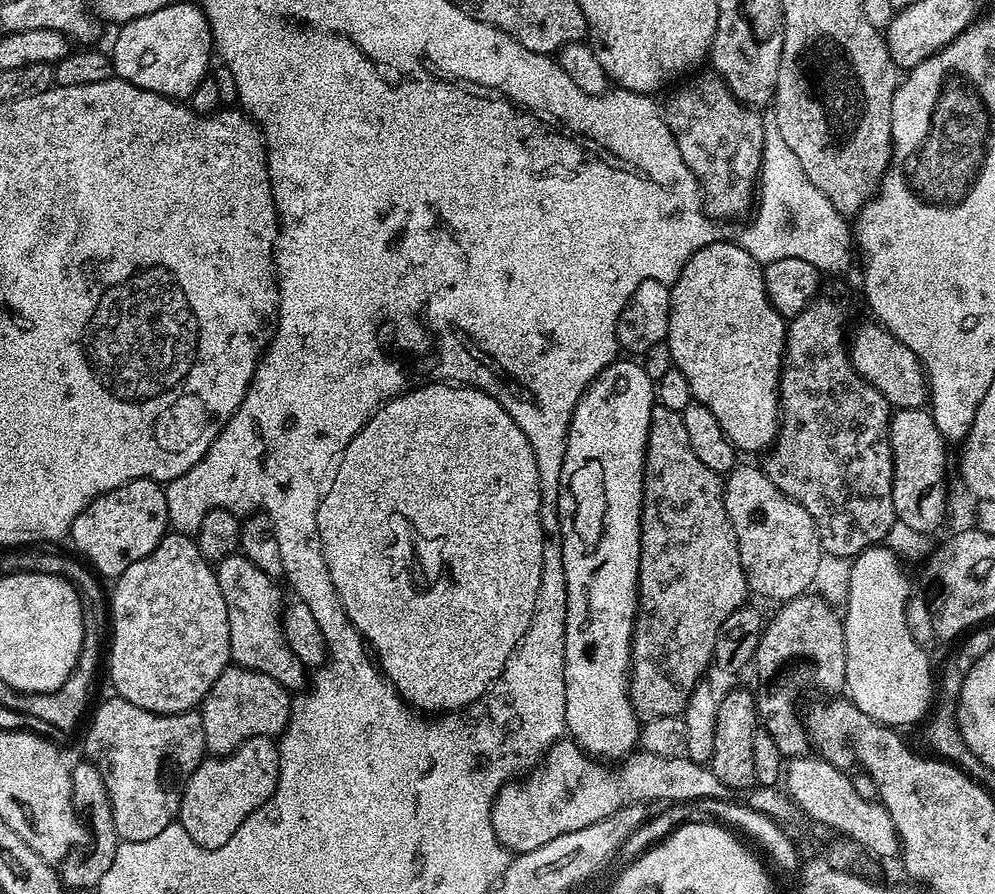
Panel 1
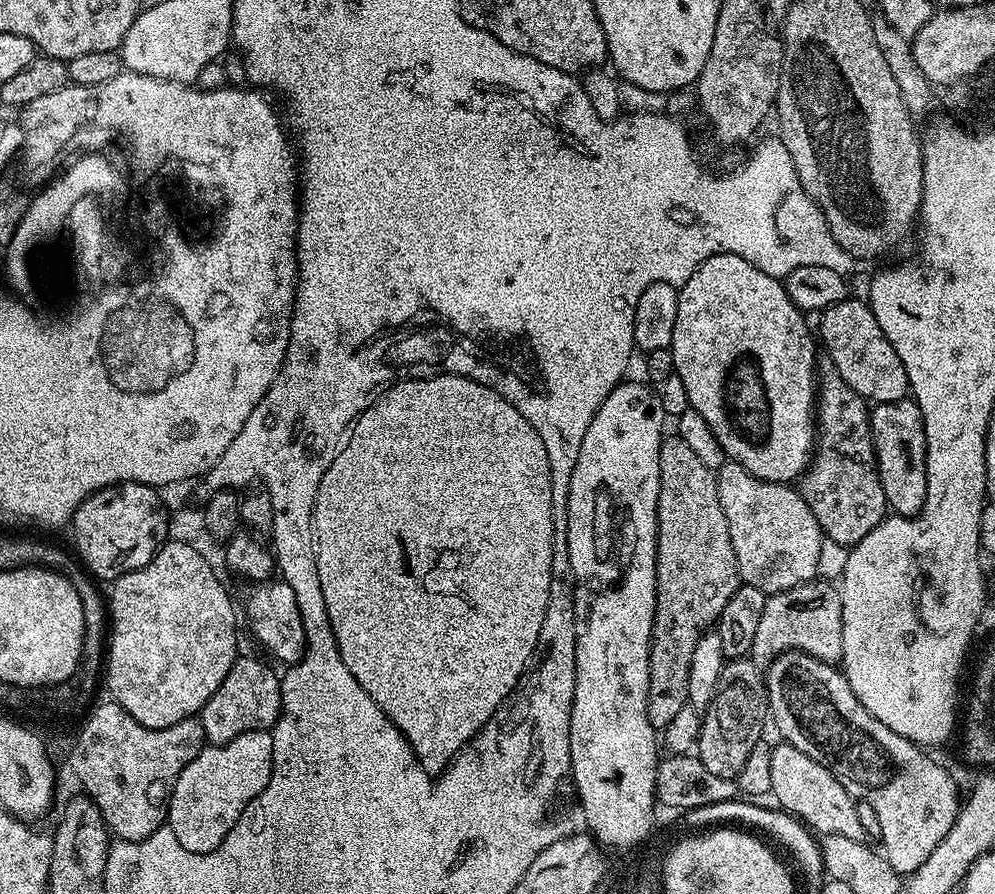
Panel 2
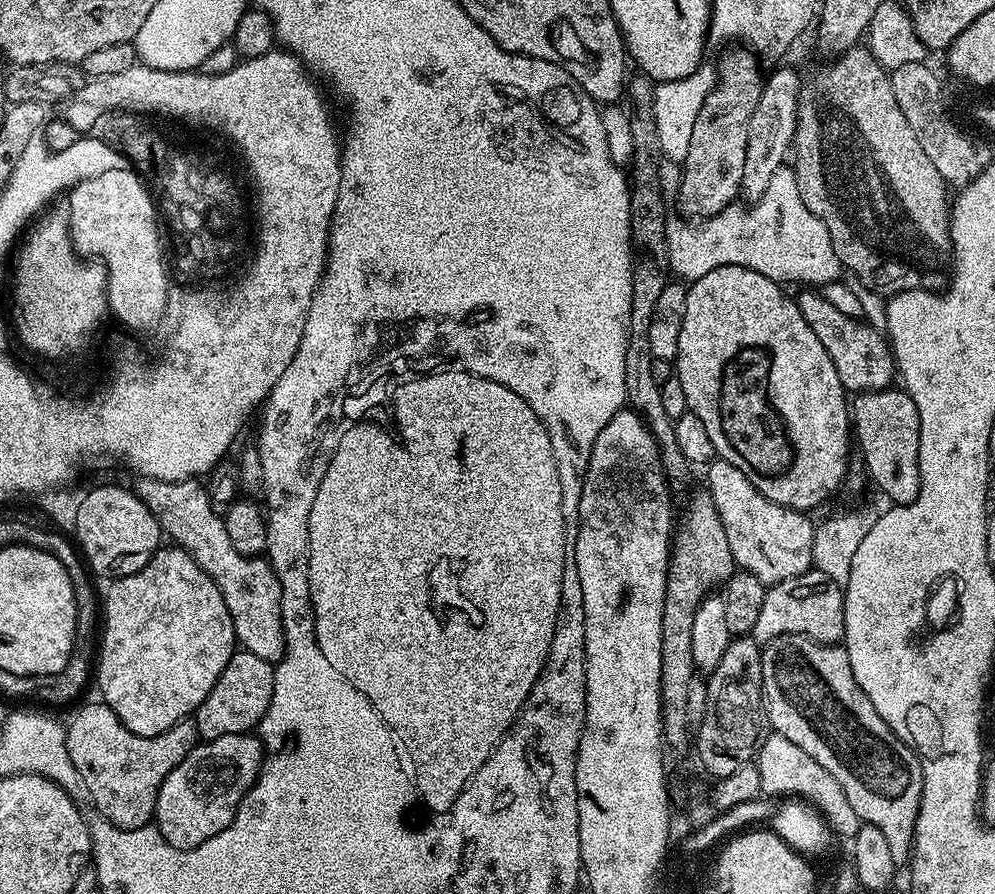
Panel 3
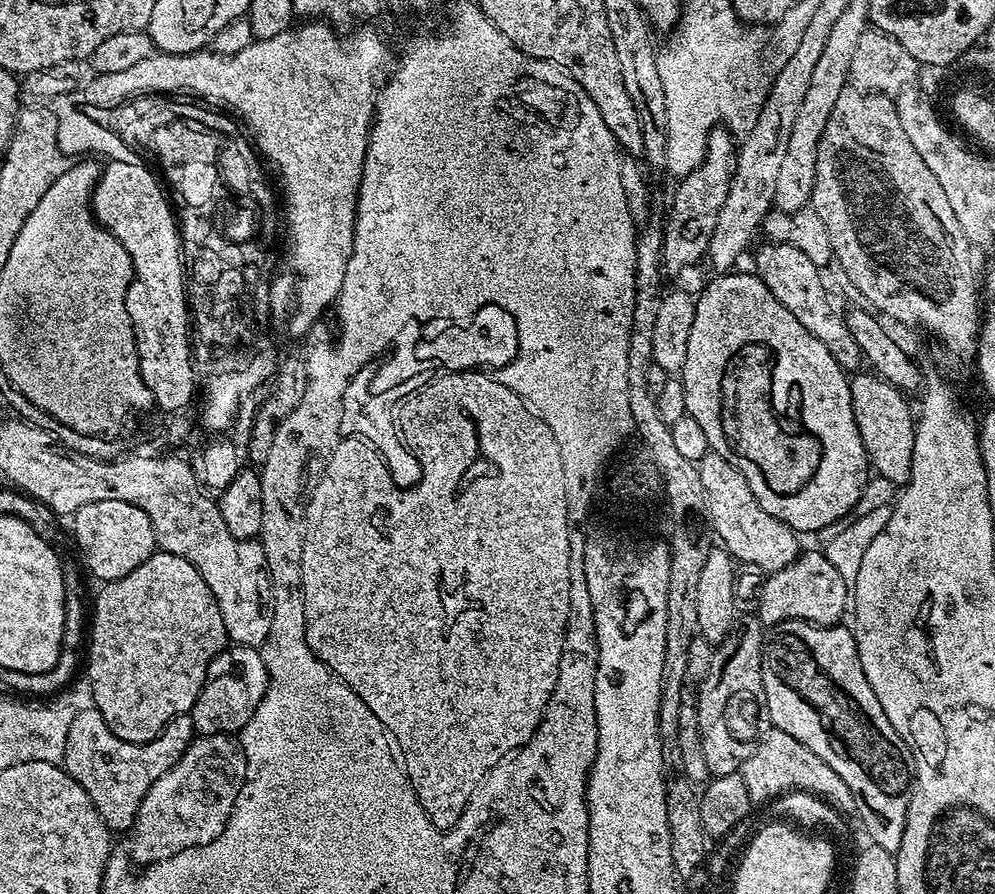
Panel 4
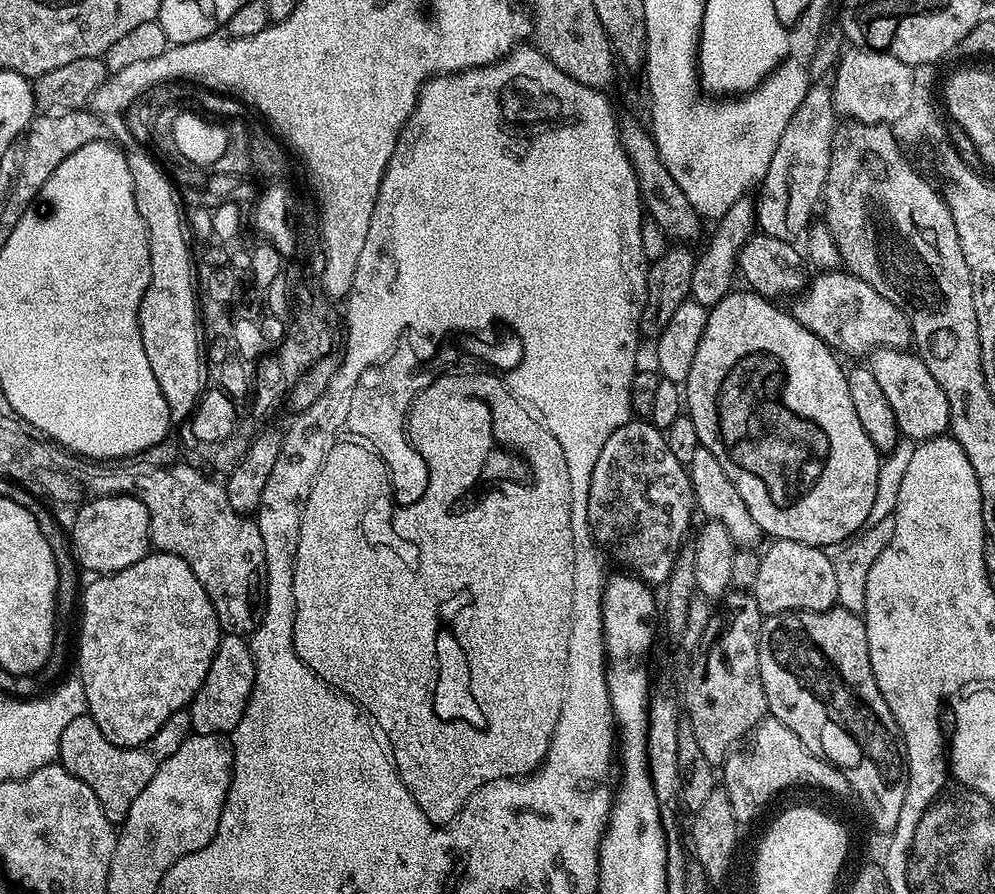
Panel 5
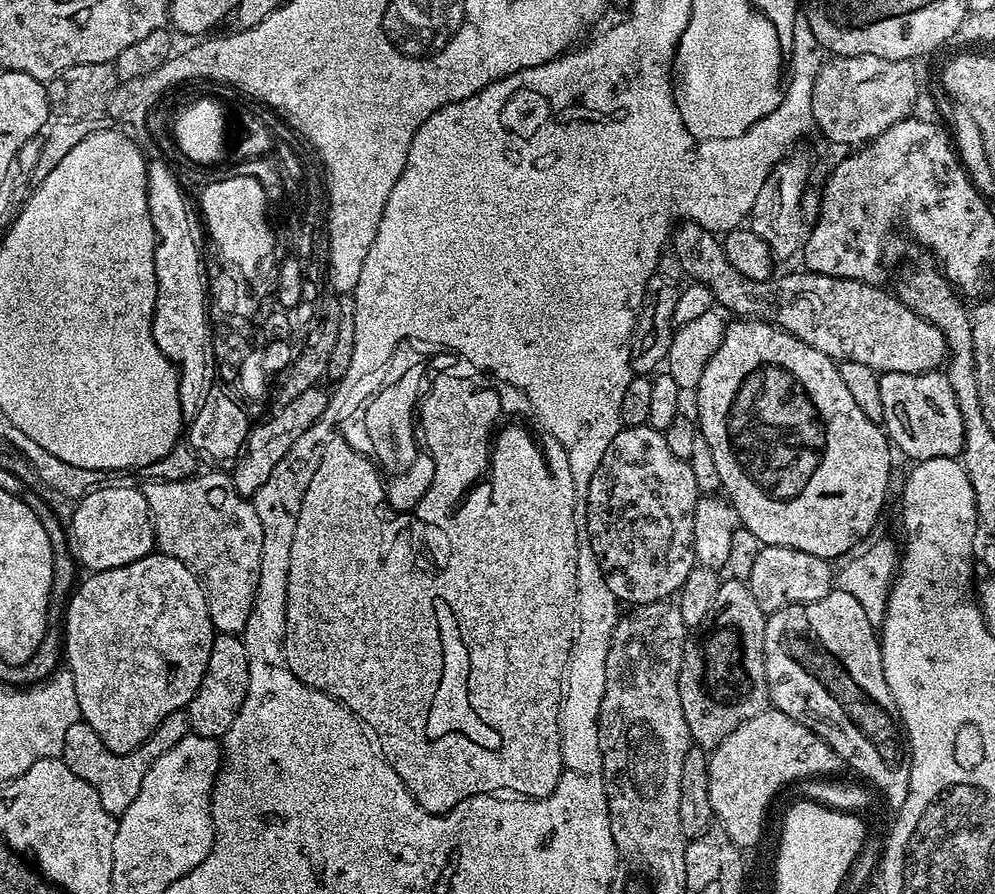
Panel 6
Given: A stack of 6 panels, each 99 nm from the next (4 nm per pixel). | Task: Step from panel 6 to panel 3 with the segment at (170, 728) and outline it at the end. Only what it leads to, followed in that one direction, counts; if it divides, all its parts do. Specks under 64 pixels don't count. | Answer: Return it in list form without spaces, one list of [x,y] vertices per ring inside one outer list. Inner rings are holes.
[[[95,703],[86,705],[72,721],[67,721],[66,750],[70,750],[70,762],[82,774],[97,813],[109,820],[113,828],[152,824],[162,782],[166,782],[170,770],[181,764],[198,743],[195,719],[182,720],[157,736],[139,736],[126,730],[107,704]]]

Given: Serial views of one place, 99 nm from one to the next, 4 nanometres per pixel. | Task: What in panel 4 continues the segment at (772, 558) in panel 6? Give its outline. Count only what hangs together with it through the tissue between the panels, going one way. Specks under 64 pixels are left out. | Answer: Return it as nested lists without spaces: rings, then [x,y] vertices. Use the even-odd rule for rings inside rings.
[[[804,550],[794,562],[765,579],[758,619],[764,626],[781,624],[787,620],[801,620],[807,624],[821,624],[823,628],[830,628],[839,625],[843,616],[845,619],[849,604],[850,587],[842,580],[842,576],[830,564],[823,551]]]

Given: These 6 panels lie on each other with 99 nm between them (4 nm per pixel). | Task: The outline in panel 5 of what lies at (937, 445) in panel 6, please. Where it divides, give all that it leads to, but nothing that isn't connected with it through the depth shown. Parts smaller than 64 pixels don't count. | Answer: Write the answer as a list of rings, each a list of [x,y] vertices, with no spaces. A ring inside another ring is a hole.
[[[878,348],[867,353],[866,366],[870,374],[874,374],[878,386],[882,386],[890,402],[890,410],[894,410],[901,437],[919,442],[933,440],[935,436],[945,435],[949,431],[950,406],[946,402],[946,394],[942,386],[934,382],[934,374],[926,370],[926,362],[922,362],[915,351]]]

